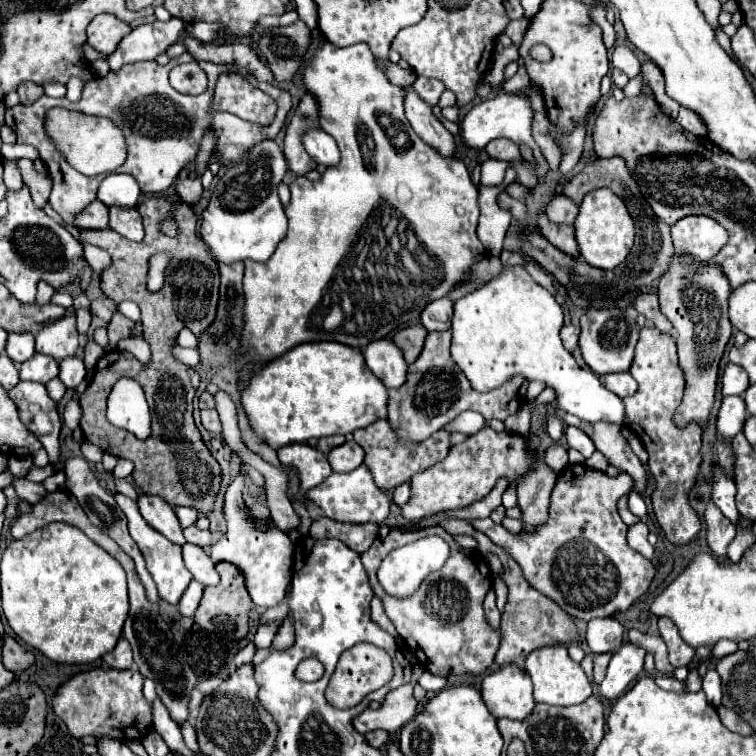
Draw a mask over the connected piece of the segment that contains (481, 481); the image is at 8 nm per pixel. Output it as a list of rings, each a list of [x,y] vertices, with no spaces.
[[[484,426],[466,442],[452,446],[442,462],[410,478],[410,500],[400,508],[402,516],[406,522],[418,522],[438,512],[470,506],[492,492],[496,480],[508,478],[508,482],[518,482],[530,470],[532,460],[534,456],[524,436],[508,430],[494,432],[490,426]]]

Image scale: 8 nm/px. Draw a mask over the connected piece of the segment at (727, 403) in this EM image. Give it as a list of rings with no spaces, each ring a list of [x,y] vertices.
[[[726,396],[722,400],[722,406],[718,412],[718,422],[716,422],[720,436],[728,436],[728,438],[736,436],[746,422],[746,414],[748,414],[746,404],[740,396]]]

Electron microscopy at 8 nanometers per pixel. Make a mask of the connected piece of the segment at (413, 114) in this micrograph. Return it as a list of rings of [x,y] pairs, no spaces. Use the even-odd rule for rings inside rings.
[[[404,88],[404,110],[414,132],[420,134],[426,144],[436,148],[442,156],[454,154],[454,136],[432,114],[432,106],[424,102],[418,92],[414,92],[414,88]]]

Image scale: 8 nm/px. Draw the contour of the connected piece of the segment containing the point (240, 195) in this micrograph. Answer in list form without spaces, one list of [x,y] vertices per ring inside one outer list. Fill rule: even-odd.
[[[262,140],[220,176],[208,208],[204,210],[204,224],[200,224],[200,234],[212,258],[226,264],[246,258],[266,262],[274,254],[288,227],[284,207],[278,198],[278,186],[286,172],[288,166],[282,148],[274,140]]]

